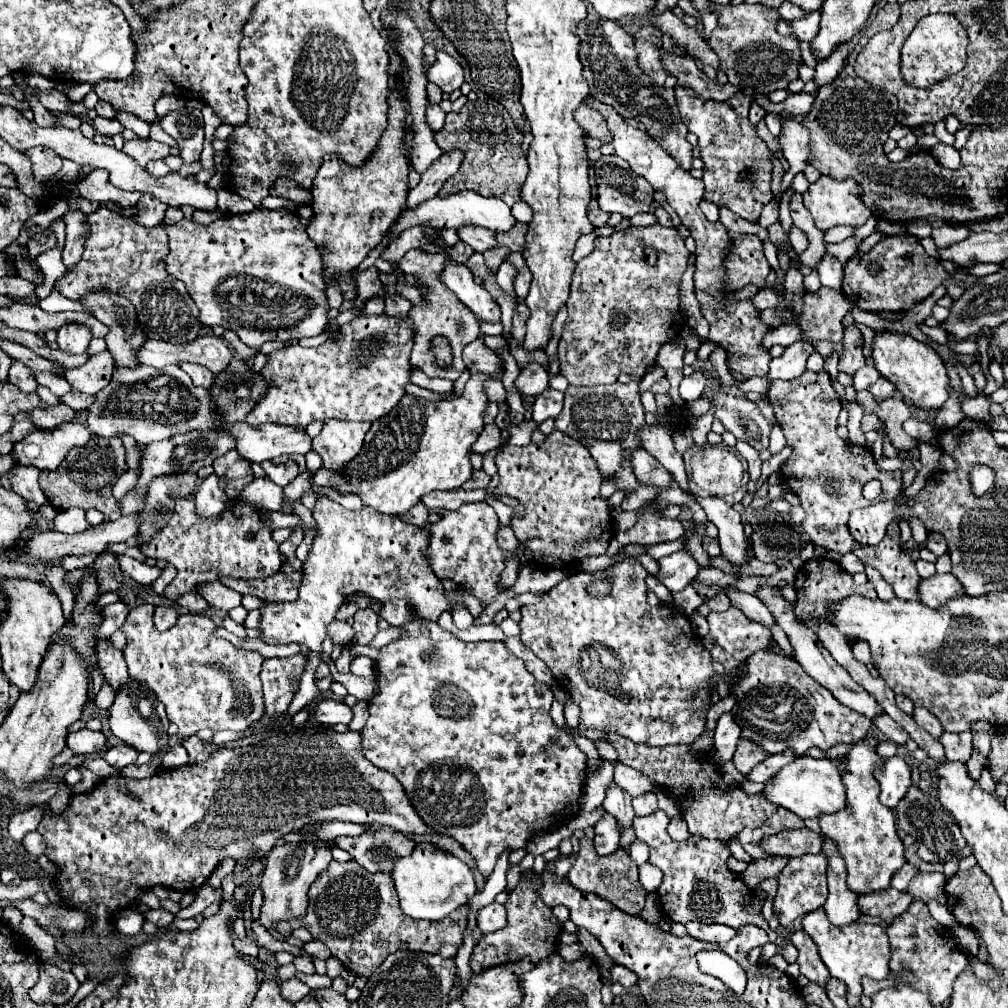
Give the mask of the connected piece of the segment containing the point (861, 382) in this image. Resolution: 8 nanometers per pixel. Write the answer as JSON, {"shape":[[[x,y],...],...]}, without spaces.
{"shape":[[[864,366],[854,374],[854,388],[864,390],[864,388],[872,386],[872,382],[876,382],[878,378],[880,378],[880,374],[874,366]]]}

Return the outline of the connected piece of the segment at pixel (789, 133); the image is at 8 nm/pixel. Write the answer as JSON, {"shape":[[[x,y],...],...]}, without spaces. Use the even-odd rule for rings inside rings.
{"shape":[[[782,120],[782,134],[778,138],[784,150],[784,158],[790,164],[790,168],[782,176],[780,190],[778,190],[778,198],[782,198],[792,188],[792,178],[808,166],[810,132],[798,120],[786,120],[786,122]]]}

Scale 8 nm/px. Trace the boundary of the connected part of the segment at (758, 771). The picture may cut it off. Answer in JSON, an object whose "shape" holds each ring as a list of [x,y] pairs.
{"shape":[[[780,752],[780,754],[768,756],[768,758],[764,758],[758,766],[754,766],[752,772],[750,772],[746,778],[748,778],[750,782],[762,782],[762,784],[766,784],[772,776],[776,776],[776,772],[778,772],[784,764],[790,764],[794,758],[796,758],[794,752]]]}

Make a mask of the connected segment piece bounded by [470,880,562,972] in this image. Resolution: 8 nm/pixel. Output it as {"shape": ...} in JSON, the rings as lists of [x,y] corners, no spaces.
{"shape":[[[520,880],[518,886],[508,894],[506,928],[482,936],[482,940],[476,944],[472,960],[470,960],[472,972],[482,972],[484,968],[504,964],[508,960],[522,960],[522,958],[528,958],[534,964],[538,964],[540,960],[544,960],[546,956],[556,952],[560,932],[562,932],[562,924],[552,914],[552,908],[548,908],[546,904],[540,904],[540,900],[536,900],[536,892],[532,892],[532,888],[528,888],[528,884],[524,884]]]}

